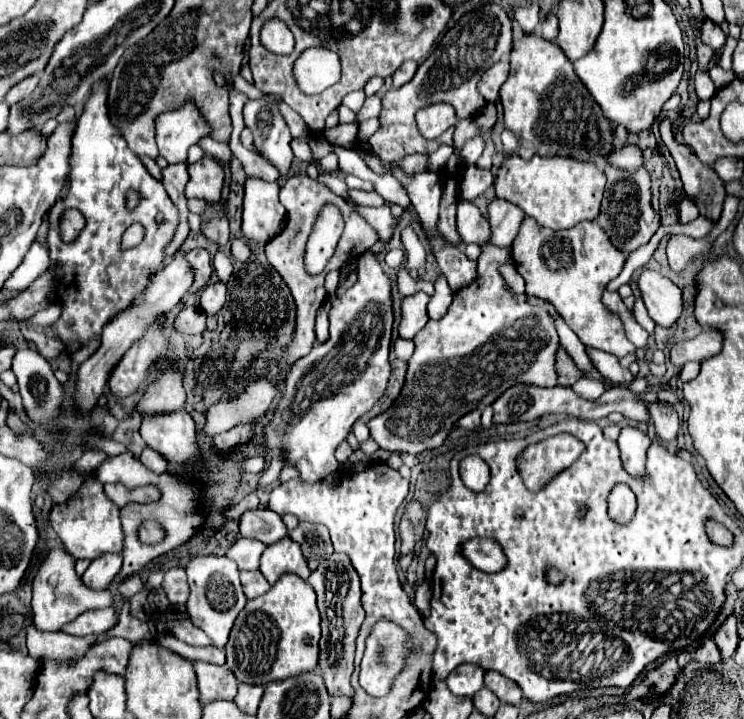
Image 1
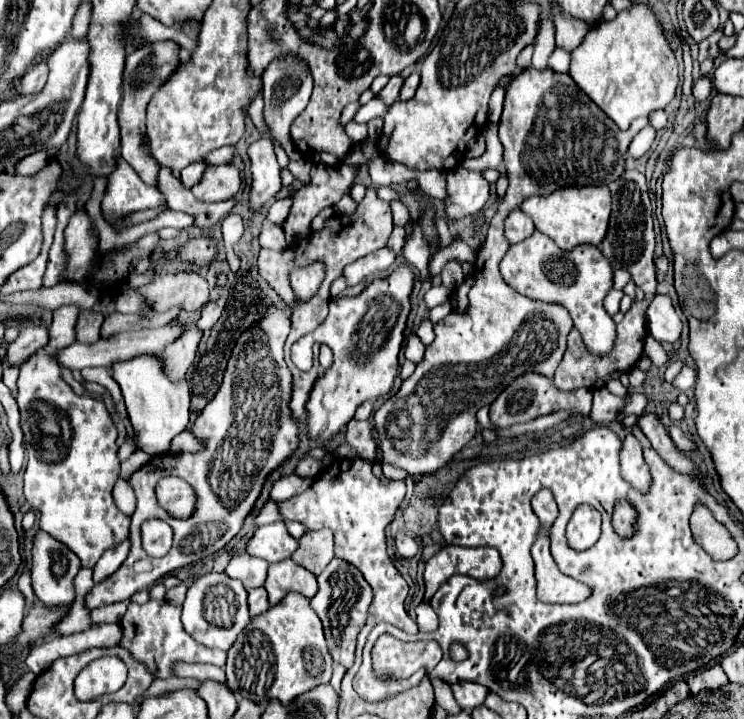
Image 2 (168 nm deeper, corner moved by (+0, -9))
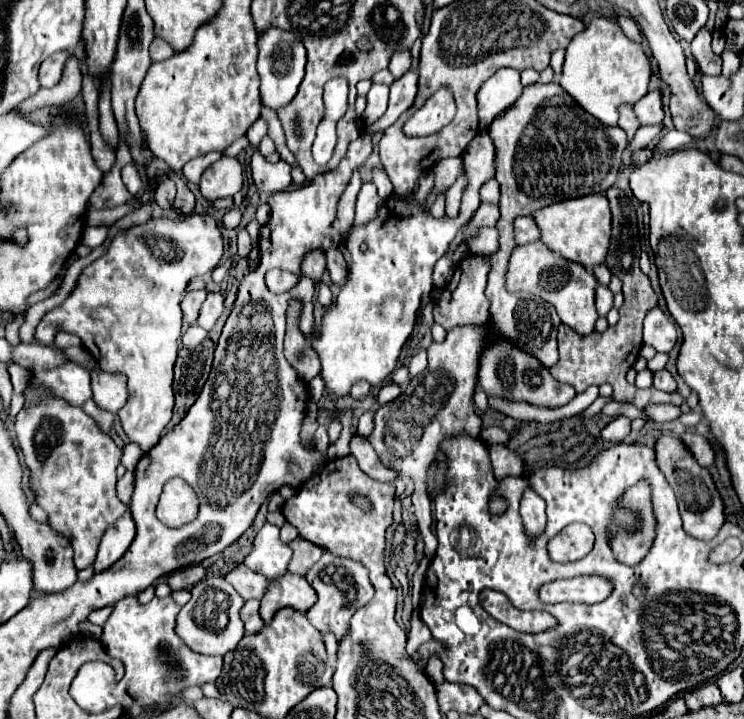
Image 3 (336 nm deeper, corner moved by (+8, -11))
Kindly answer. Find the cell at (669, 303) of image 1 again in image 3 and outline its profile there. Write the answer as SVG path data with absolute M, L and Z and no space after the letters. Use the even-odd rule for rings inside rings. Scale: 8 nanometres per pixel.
M654 307L646 313L644 319L644 343L652 345L656 351L668 353L676 343L678 331L672 317L662 313L660 307Z

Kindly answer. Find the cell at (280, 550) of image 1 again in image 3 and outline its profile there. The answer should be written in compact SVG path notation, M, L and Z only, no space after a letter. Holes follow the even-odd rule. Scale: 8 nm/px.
M286 573L282 575L282 579L274 579L274 583L270 583L260 603L260 615L264 623L270 623L270 619L280 607L292 607L304 613L314 605L314 601L316 601L316 591L308 585L308 581L300 575Z

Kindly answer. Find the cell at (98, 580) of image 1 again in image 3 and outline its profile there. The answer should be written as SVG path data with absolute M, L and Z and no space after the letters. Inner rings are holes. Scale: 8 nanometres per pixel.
M126 513L122 519L118 519L118 523L108 527L108 531L104 533L98 555L96 555L96 561L92 565L94 571L102 573L110 565L114 565L126 553L126 549L130 547L134 535L136 535L134 521L132 521L130 513Z

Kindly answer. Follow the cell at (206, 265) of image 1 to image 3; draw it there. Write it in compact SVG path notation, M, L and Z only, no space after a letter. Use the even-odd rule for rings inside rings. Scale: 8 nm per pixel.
M200 289L200 291L192 291L192 293L186 293L184 299L182 299L182 313L184 313L184 319L194 325L196 319L198 319L198 311L200 311L200 305L204 303L206 299L206 289Z

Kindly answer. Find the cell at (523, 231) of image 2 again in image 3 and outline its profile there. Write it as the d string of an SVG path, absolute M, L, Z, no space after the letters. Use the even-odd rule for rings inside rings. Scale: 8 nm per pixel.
M532 217L514 219L514 239L516 239L518 245L526 245L526 243L540 239L540 231L538 231Z

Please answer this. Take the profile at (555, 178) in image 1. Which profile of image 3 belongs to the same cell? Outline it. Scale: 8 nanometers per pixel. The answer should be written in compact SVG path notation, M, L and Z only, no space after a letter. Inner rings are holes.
M602 193L578 197L578 199L568 199L562 203L554 203L550 207L538 209L532 213L540 233L542 241L560 257L564 259L574 259L576 263L582 263L584 267L594 267L598 263L604 263L608 241L610 241L610 207L608 199Z

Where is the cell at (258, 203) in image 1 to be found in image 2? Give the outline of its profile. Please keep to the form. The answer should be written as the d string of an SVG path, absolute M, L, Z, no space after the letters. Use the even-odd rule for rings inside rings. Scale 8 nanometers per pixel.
M262 137L256 143L252 143L248 147L248 157L252 163L250 205L256 211L282 189L280 165L276 161L274 145L270 137Z

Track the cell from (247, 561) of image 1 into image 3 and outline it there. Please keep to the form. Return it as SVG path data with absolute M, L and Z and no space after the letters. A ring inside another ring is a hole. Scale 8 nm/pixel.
M238 565L226 575L226 581L232 583L232 587L244 597L244 599L262 599L268 587L268 579L264 575L258 575L256 571L250 571L246 565Z

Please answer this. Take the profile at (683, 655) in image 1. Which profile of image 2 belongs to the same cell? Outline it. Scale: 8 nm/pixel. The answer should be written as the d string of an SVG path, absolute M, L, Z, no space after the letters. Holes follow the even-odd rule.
M712 665L706 671L692 673L686 679L686 683L690 685L692 695L698 695L702 691L718 691L718 689L722 689L724 685L728 685L728 677L726 677L726 673L722 671L720 665Z

